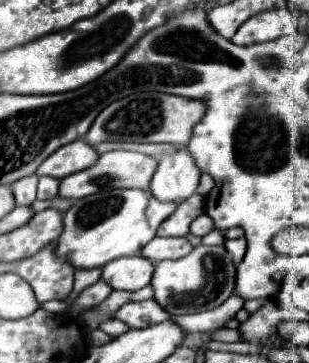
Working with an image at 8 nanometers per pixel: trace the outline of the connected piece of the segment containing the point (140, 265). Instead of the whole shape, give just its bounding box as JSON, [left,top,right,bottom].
[101,255,153,291]

